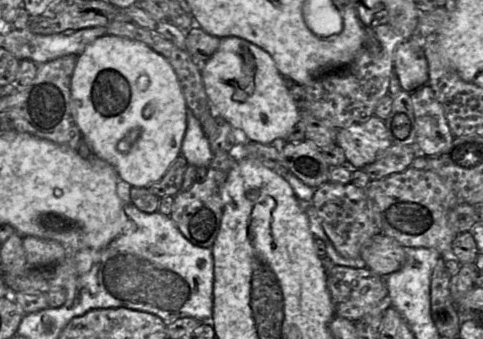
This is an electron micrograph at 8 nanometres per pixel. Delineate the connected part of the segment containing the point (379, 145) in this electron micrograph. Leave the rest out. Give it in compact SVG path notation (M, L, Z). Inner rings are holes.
M375 115L338 130L336 142L352 169L375 162L393 145L385 121Z

